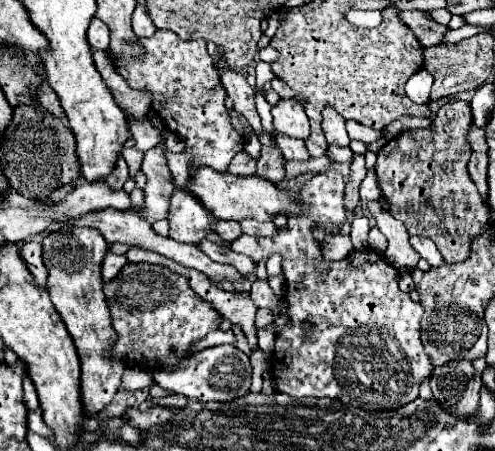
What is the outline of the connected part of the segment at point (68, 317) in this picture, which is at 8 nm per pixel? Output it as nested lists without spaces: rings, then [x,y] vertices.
[[[64,228],[58,232],[50,232],[44,242],[44,264],[48,270],[46,290],[58,314],[62,316],[68,332],[74,338],[78,348],[80,364],[82,364],[82,402],[88,414],[98,414],[104,406],[110,404],[116,390],[120,388],[120,380],[124,374],[122,360],[106,358],[106,348],[114,342],[114,330],[110,322],[110,312],[106,306],[106,298],[102,292],[102,258],[108,252],[108,242],[94,228]]]

